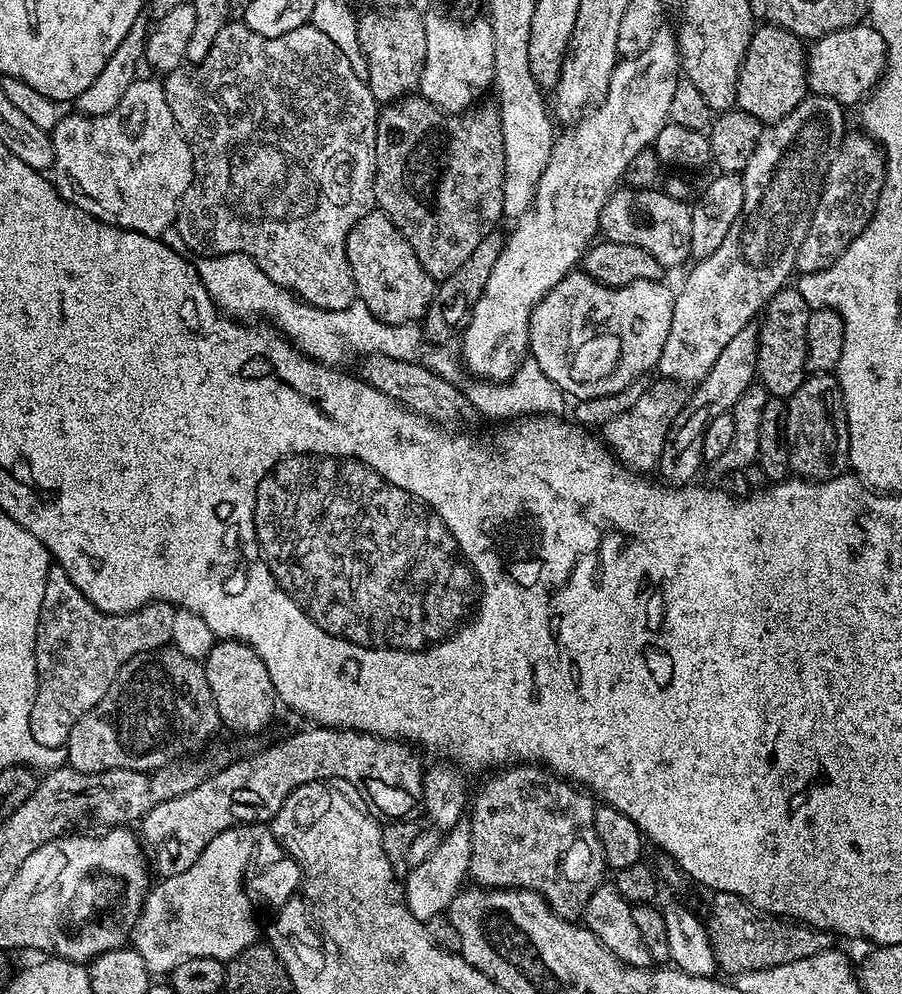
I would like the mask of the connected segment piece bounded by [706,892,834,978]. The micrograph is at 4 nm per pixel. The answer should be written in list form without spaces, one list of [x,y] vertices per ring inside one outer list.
[[[712,892],[710,898],[712,901],[708,904],[706,915],[708,938],[712,943],[717,969],[721,973],[729,972],[729,977],[782,966],[786,962],[798,962],[833,947],[833,933],[787,918],[761,914],[748,901],[729,892]]]

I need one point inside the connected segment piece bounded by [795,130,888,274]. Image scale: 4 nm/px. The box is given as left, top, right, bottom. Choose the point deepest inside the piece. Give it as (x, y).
(852, 187)

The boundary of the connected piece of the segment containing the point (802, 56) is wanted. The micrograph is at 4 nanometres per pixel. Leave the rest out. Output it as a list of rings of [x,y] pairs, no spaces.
[[[771,22],[765,25],[765,28],[757,27],[750,38],[750,46],[740,68],[736,104],[739,111],[771,126],[786,118],[786,114],[790,114],[790,110],[794,110],[809,95],[808,66],[806,48],[800,37]]]

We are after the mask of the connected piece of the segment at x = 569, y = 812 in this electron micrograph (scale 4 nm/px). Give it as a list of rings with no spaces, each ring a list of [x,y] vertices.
[[[518,763],[493,771],[488,778],[476,796],[476,805],[470,808],[468,874],[471,883],[482,888],[525,888],[527,892],[538,893],[556,916],[579,921],[586,910],[586,902],[590,902],[590,894],[606,880],[602,846],[598,834],[594,834],[597,801],[585,789],[544,766]]]

